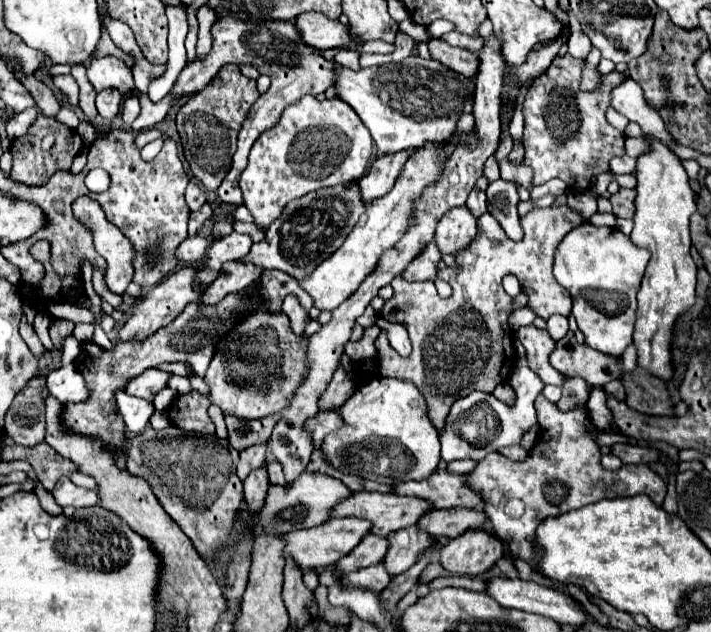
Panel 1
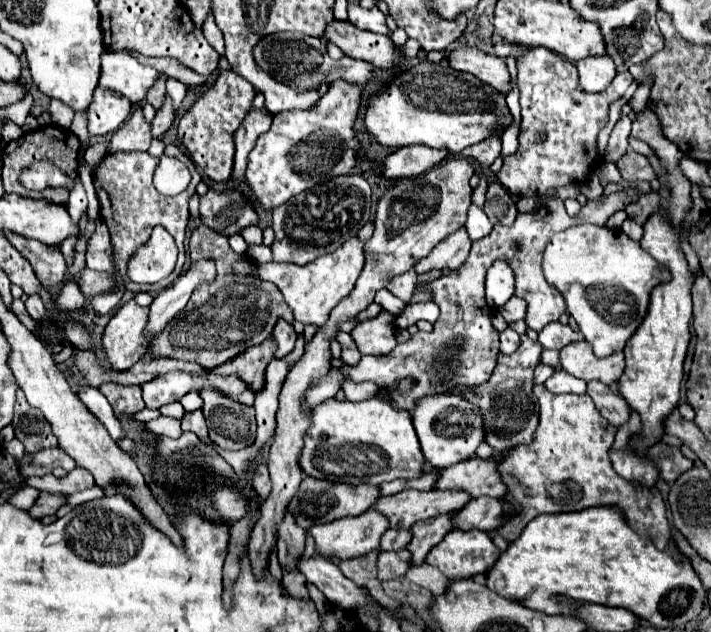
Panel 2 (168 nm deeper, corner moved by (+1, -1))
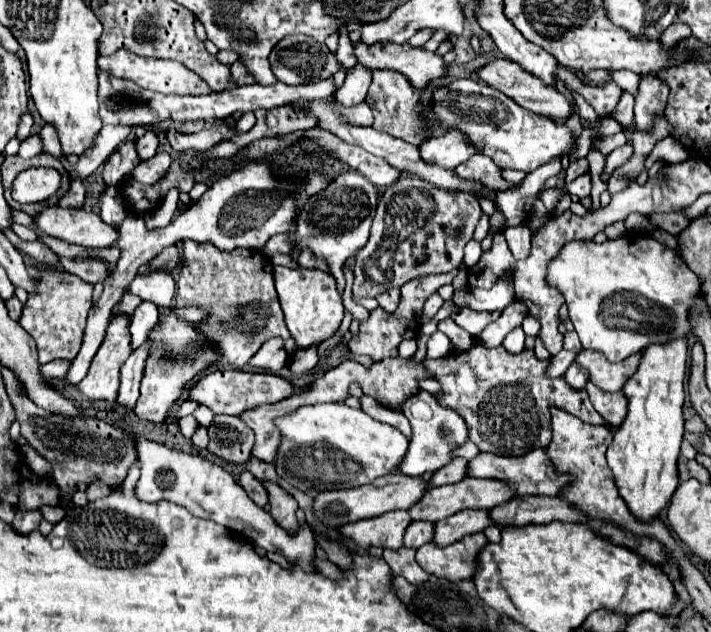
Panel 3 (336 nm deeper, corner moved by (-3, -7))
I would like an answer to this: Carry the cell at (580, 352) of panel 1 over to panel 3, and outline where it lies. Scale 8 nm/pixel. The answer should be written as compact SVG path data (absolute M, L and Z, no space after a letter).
M582 350L576 362L590 370L590 382L594 382L598 388L606 392L618 392L622 390L626 380L630 380L630 376L634 376L634 372L638 370L640 358L642 354L634 354L628 360L612 364L606 360L606 356L602 356L602 352Z

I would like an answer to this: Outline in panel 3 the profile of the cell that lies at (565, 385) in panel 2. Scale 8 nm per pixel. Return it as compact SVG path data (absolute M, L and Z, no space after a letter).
M572 364L568 370L566 370L566 382L574 388L584 388L586 382L588 382L588 372L584 368L578 368L578 364Z

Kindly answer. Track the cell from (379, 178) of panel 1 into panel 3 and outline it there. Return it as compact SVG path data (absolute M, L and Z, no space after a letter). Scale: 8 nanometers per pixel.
M448 130L442 136L434 136L422 144L422 160L428 164L436 164L442 168L454 170L458 164L466 162L478 150L472 144L462 140L460 132Z

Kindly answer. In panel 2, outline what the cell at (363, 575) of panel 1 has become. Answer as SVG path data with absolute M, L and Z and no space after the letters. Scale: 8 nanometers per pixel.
M400 550L400 552L380 552L378 554L378 580L394 580L400 578L408 568L410 568L410 552Z

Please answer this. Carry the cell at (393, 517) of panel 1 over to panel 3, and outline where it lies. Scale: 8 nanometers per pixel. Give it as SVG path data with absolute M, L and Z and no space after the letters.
M464 478L456 484L448 484L448 486L438 486L438 488L430 488L430 492L426 492L426 496L414 504L414 508L408 510L408 514L412 516L412 520L444 520L446 516L452 516L460 510L466 508L486 508L492 510L508 500L516 498L516 492L508 488L508 484L504 480L490 480L490 478Z

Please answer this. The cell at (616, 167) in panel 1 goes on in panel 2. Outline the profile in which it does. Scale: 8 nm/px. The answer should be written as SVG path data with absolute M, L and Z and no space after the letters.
M626 152L620 158L618 166L620 166L620 172L626 180L640 180L640 178L652 180L652 178L656 178L656 172L652 170L648 158L642 154L636 154L636 152Z

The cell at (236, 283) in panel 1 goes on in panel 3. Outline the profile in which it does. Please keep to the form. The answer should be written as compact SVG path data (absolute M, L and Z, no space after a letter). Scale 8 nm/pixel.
M276 266L274 280L276 280L276 290L282 304L286 328L290 330L296 342L296 348L302 350L302 348L318 346L320 342L336 334L344 316L344 306L342 306L340 294L336 290L336 280L332 274L326 274L320 270L308 270L308 268L290 270L284 266Z

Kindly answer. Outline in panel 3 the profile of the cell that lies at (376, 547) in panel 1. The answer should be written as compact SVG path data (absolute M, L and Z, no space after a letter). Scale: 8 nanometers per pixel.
M416 520L408 526L404 536L404 546L408 548L420 548L422 544L430 542L434 538L434 522L428 520Z

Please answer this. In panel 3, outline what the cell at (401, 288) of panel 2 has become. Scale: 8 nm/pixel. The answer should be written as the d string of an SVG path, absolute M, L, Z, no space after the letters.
M388 288L386 292L382 292L380 296L376 296L378 304L386 310L386 312L394 312L398 308L400 302L400 288Z

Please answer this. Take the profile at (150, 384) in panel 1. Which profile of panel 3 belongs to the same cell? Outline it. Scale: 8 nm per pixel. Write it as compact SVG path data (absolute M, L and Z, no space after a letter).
M216 370L212 374L206 374L192 390L190 390L190 400L198 400L200 404L208 406L212 412L218 414L232 414L238 416L244 410L252 410L260 404L274 404L280 402L288 396L294 396L302 392L302 388L292 386L288 380L276 376L276 374L250 374L250 372L240 372L240 370Z

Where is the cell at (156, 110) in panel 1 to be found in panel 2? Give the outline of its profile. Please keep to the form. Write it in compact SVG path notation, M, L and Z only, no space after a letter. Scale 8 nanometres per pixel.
M142 106L134 108L134 114L128 118L126 124L122 124L110 138L108 154L114 152L130 152L130 150L148 150L152 142L150 122L146 122Z

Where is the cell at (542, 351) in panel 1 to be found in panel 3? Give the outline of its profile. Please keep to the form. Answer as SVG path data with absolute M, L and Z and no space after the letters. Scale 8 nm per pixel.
M478 344L472 346L470 350L452 352L438 360L430 360L430 358L424 360L426 372L430 372L430 376L440 382L440 394L436 394L438 402L444 408L452 408L454 412L464 416L468 432L470 432L470 440L482 452L492 452L492 454L500 454L500 456L522 456L534 448L546 448L552 438L552 428L550 428L550 408L552 406L556 406L564 412L570 412L588 424L608 426L606 420L590 404L586 390L580 392L576 388L570 388L570 384L566 384L564 378L548 378L546 376L548 366L550 366L550 360L540 360L534 354L534 350L528 350L528 348L524 348L518 354L510 354L510 352L506 352L504 346L482 348Z

